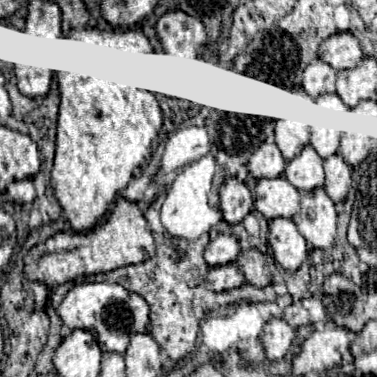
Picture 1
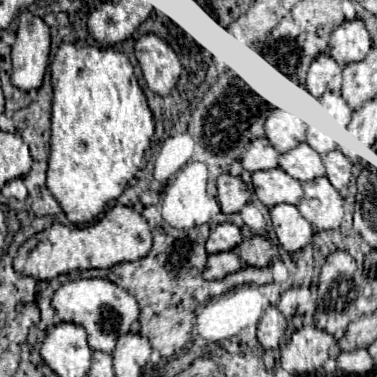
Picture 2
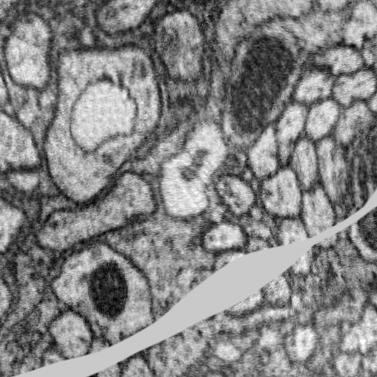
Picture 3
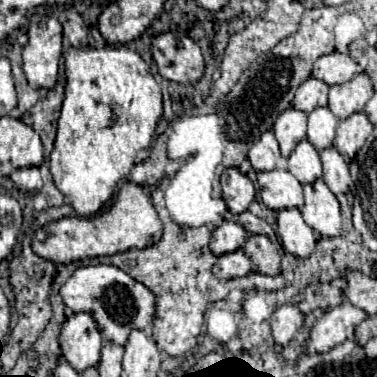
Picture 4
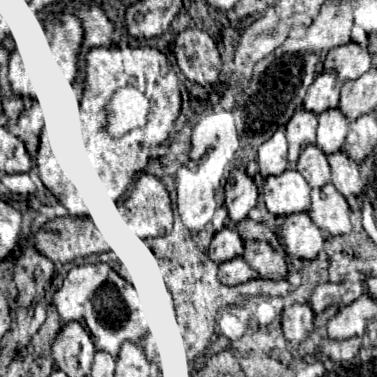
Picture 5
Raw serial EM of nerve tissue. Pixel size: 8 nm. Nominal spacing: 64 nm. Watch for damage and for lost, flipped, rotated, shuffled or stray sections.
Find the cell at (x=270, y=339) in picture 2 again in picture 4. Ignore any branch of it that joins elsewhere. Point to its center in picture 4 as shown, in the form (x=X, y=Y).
(x=287, y=320)

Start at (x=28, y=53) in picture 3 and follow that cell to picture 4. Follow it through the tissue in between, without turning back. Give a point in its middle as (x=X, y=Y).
(x=45, y=37)

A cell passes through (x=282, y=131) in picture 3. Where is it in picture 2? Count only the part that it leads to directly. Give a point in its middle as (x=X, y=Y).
(x=286, y=125)

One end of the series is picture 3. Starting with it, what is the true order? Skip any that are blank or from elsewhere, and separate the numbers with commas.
3, 5, 4, 1, 2

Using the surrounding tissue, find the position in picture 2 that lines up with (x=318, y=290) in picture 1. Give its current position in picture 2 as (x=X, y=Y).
(x=319, y=277)

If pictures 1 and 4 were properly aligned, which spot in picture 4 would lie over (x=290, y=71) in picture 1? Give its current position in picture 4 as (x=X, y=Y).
(x=284, y=87)

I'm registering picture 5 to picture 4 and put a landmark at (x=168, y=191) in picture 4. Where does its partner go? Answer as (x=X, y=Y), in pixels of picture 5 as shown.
(x=180, y=187)

